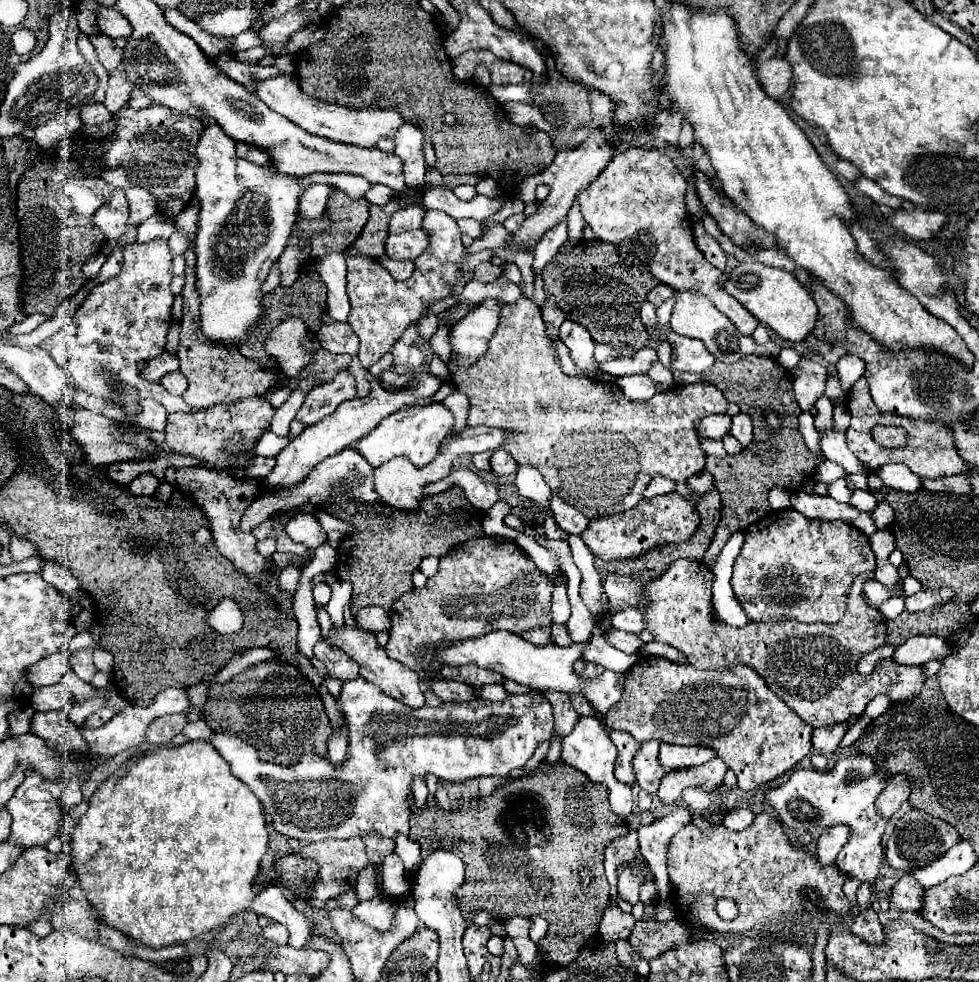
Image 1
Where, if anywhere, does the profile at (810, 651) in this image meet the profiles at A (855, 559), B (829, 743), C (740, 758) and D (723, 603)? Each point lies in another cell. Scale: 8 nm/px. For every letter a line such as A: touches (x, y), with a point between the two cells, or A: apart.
A: touches (817, 622)
B: touches (829, 725)
C: touches (762, 679)
D: touches (713, 606)

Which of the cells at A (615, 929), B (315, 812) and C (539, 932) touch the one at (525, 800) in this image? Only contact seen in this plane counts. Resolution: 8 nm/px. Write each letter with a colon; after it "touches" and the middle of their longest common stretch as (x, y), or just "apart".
A: touches (601, 919)
B: touches (409, 817)
C: touches (546, 923)

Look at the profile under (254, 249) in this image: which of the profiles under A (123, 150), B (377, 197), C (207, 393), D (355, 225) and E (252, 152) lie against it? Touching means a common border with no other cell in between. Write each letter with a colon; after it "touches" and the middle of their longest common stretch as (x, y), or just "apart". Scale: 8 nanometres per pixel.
A: touches (196, 154)
B: touches (367, 191)
C: touches (200, 303)
D: touches (348, 195)
E: touches (246, 159)

